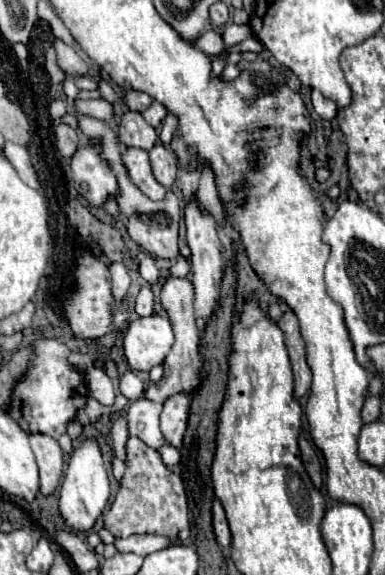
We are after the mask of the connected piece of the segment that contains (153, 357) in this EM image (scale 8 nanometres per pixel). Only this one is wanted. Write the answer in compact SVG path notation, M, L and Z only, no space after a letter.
M151 315L139 317L129 323L123 349L131 369L149 371L161 365L173 345L173 329L169 319Z

